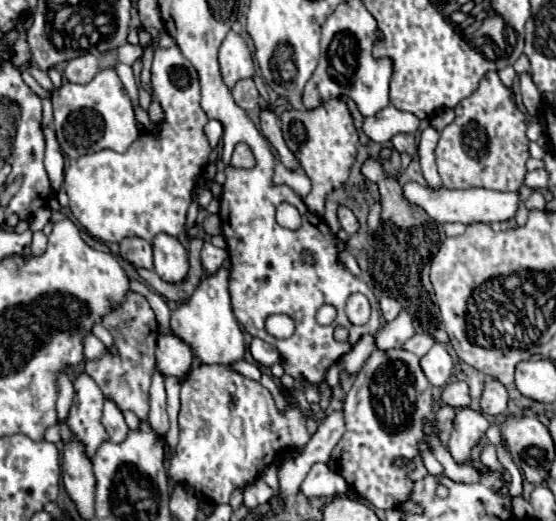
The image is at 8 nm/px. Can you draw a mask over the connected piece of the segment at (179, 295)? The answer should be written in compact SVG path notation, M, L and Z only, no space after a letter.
M195 236L189 242L189 274L183 282L177 282L177 284L165 282L153 270L141 270L139 268L137 272L147 282L147 286L151 286L155 292L159 292L165 300L169 300L169 302L187 302L191 298L193 290L197 288L201 272L203 272L201 260L199 260L201 246L203 246L203 238L199 238L199 236Z

